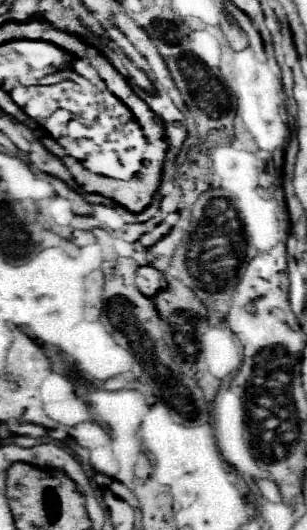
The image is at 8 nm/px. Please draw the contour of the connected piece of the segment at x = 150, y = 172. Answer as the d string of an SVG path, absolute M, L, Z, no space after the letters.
M45 145L45 147L63 161L63 165L71 171L71 175L75 177L75 181L79 183L79 187L83 191L109 197L131 213L143 211L151 203L153 193L159 187L161 175L159 175L157 165L151 167L151 169L139 171L129 181L121 181L121 179L111 179L111 177L103 177L103 175L95 175L95 173L87 171L79 161L69 157L65 153L65 149L59 147L59 145Z

